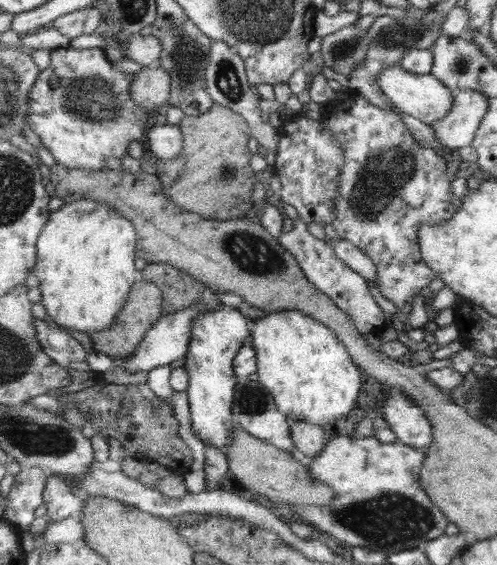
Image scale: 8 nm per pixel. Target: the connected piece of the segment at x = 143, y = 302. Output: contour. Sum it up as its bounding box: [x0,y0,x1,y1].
[90,278,164,358]

